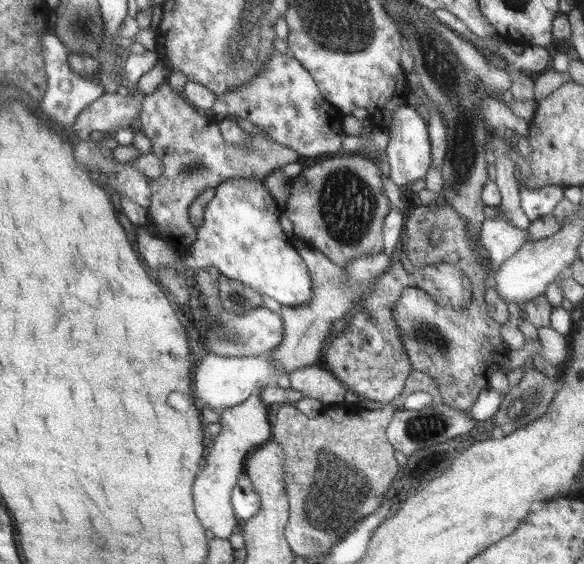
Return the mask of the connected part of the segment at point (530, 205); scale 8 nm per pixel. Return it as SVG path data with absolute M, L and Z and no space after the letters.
M518 181L520 205L530 220L551 215L555 206L565 195L561 186L549 185L539 189L527 189L522 181Z

